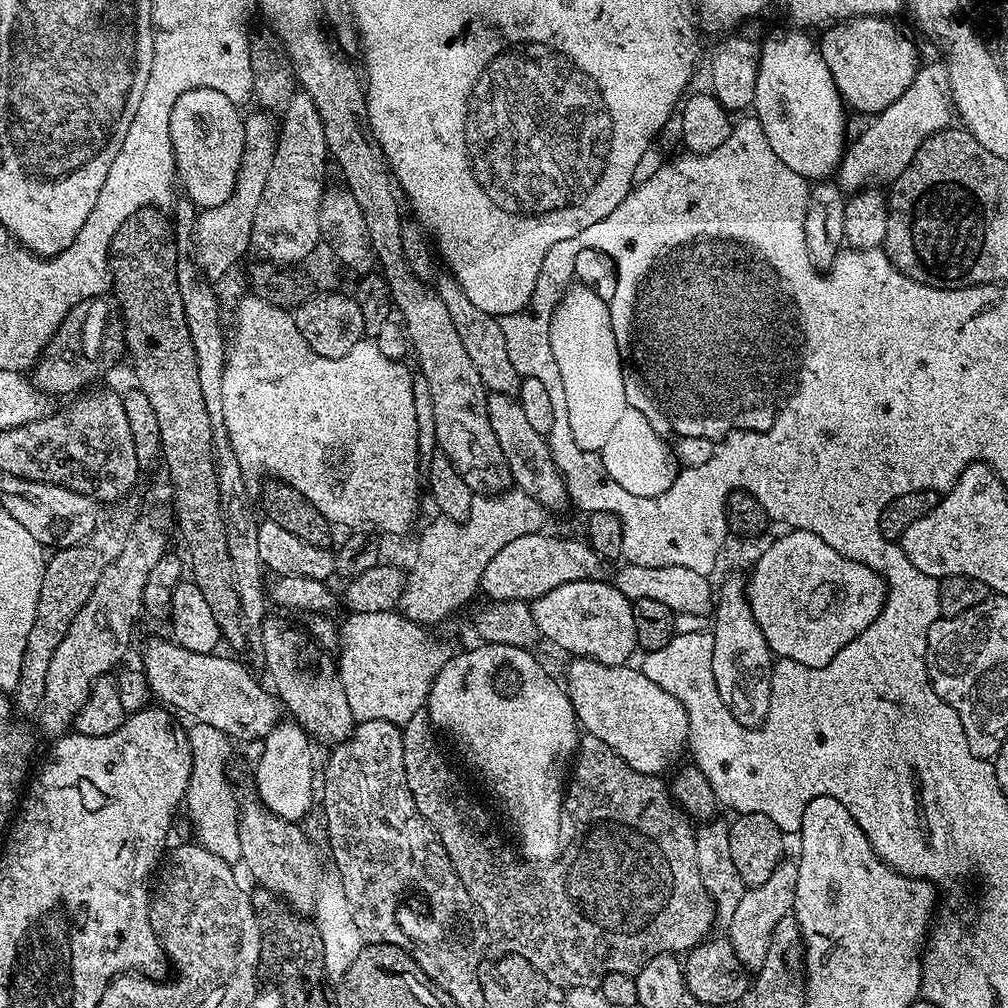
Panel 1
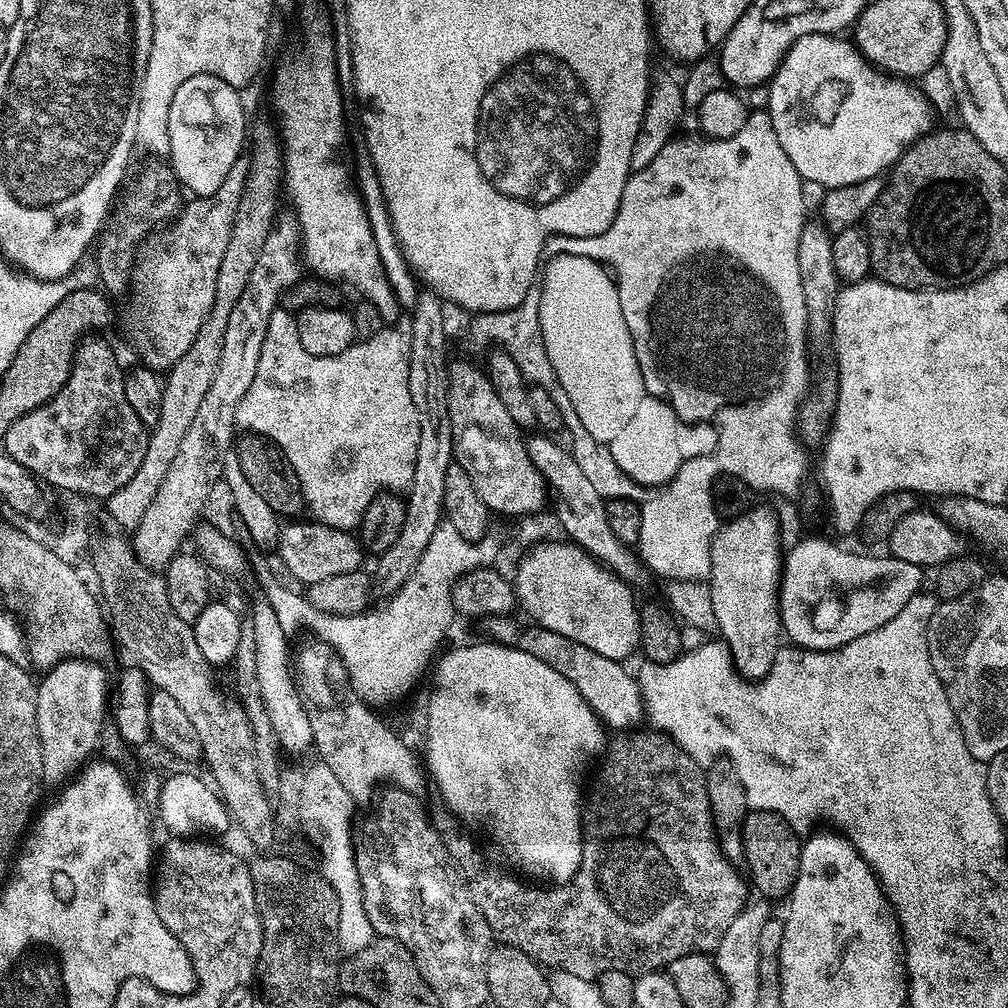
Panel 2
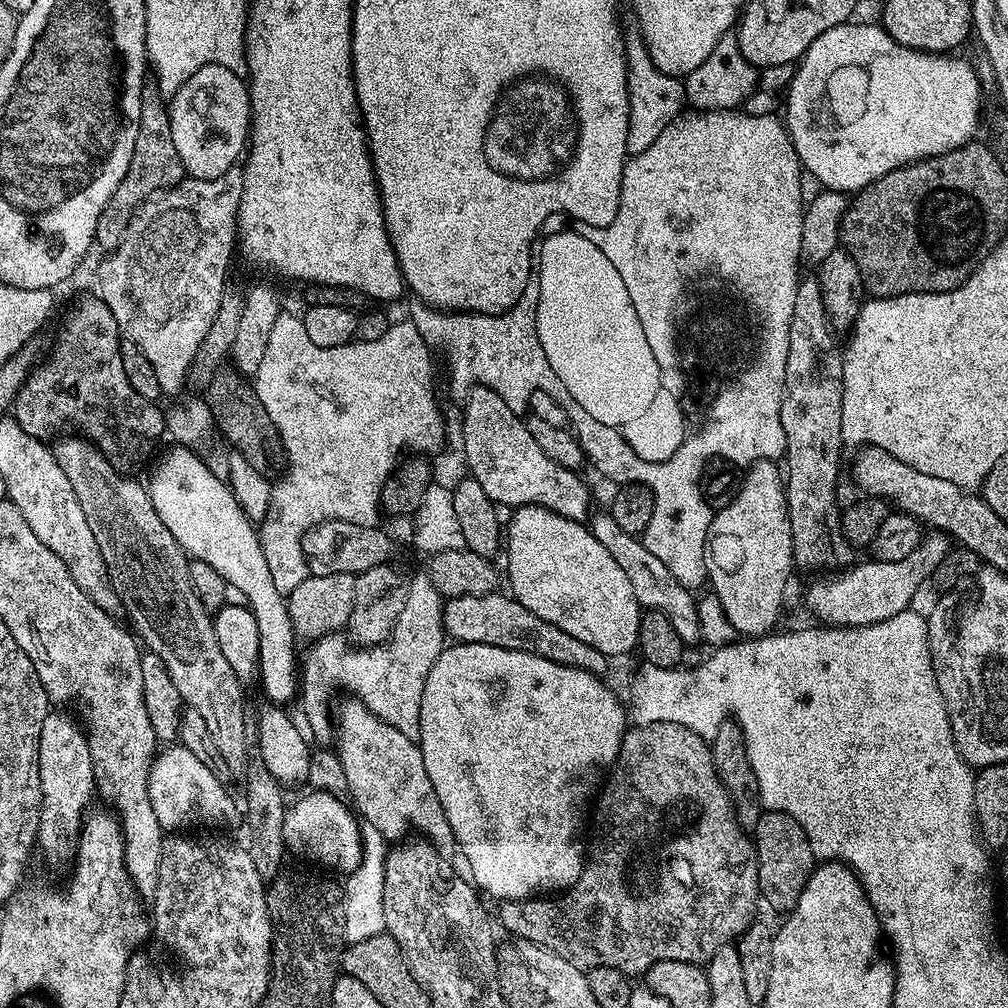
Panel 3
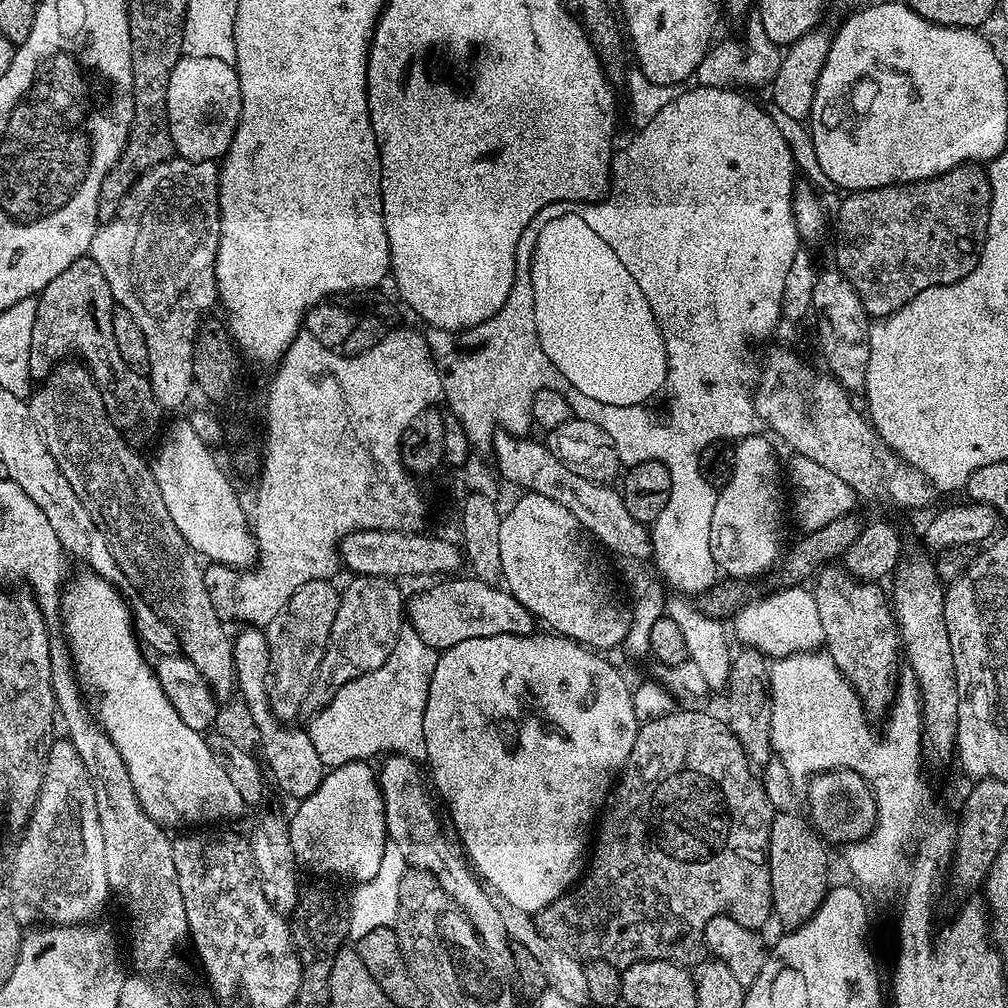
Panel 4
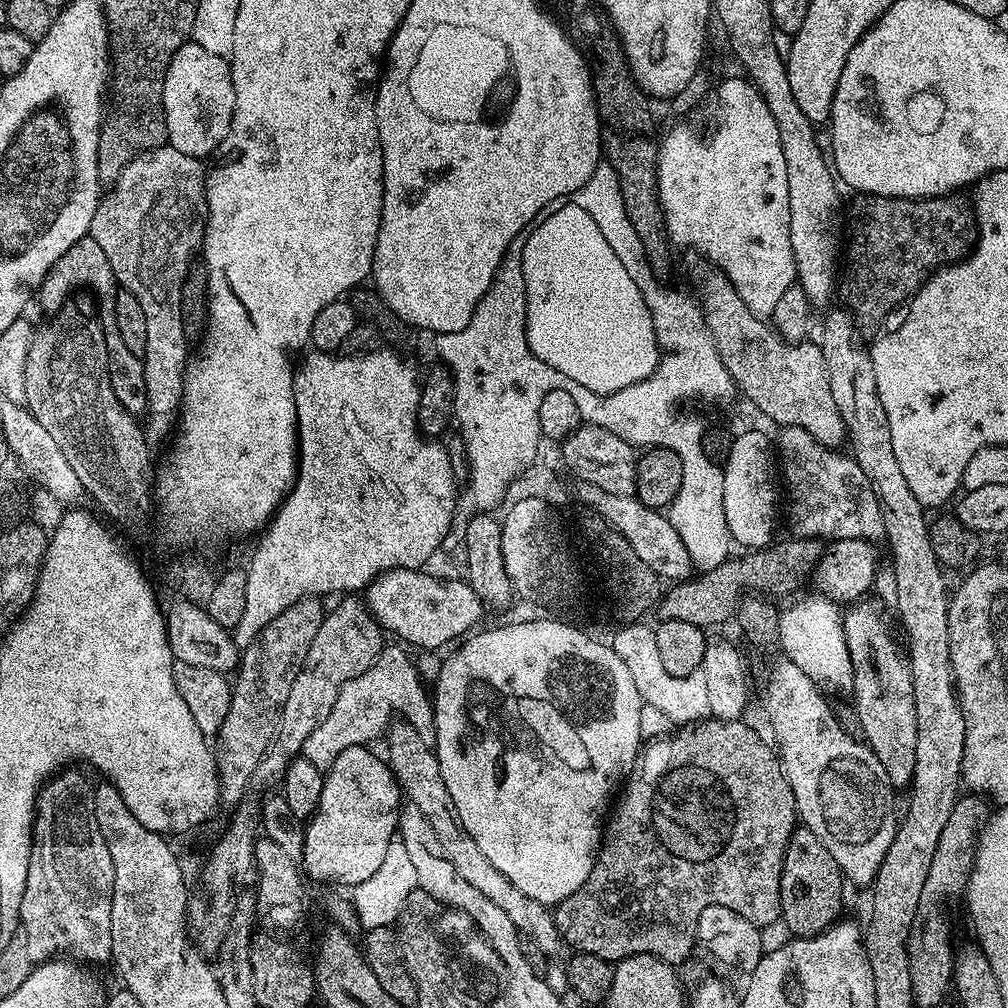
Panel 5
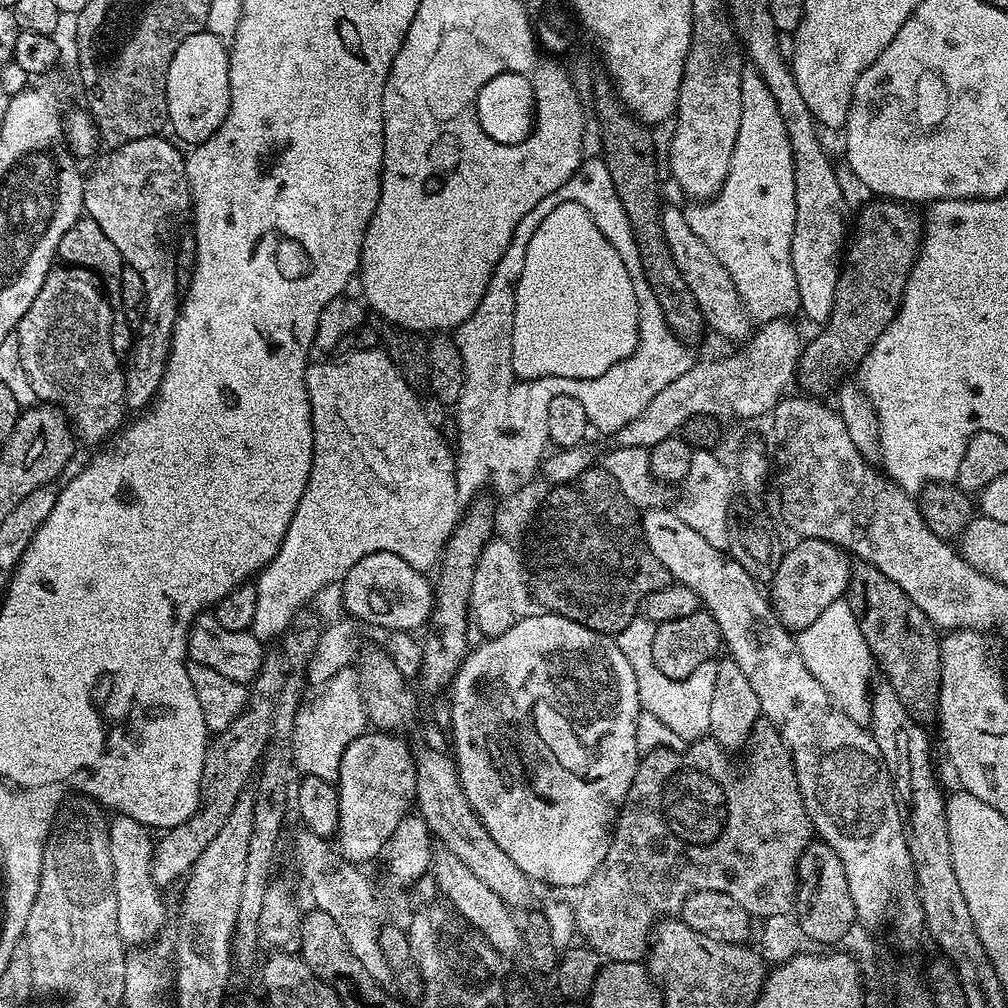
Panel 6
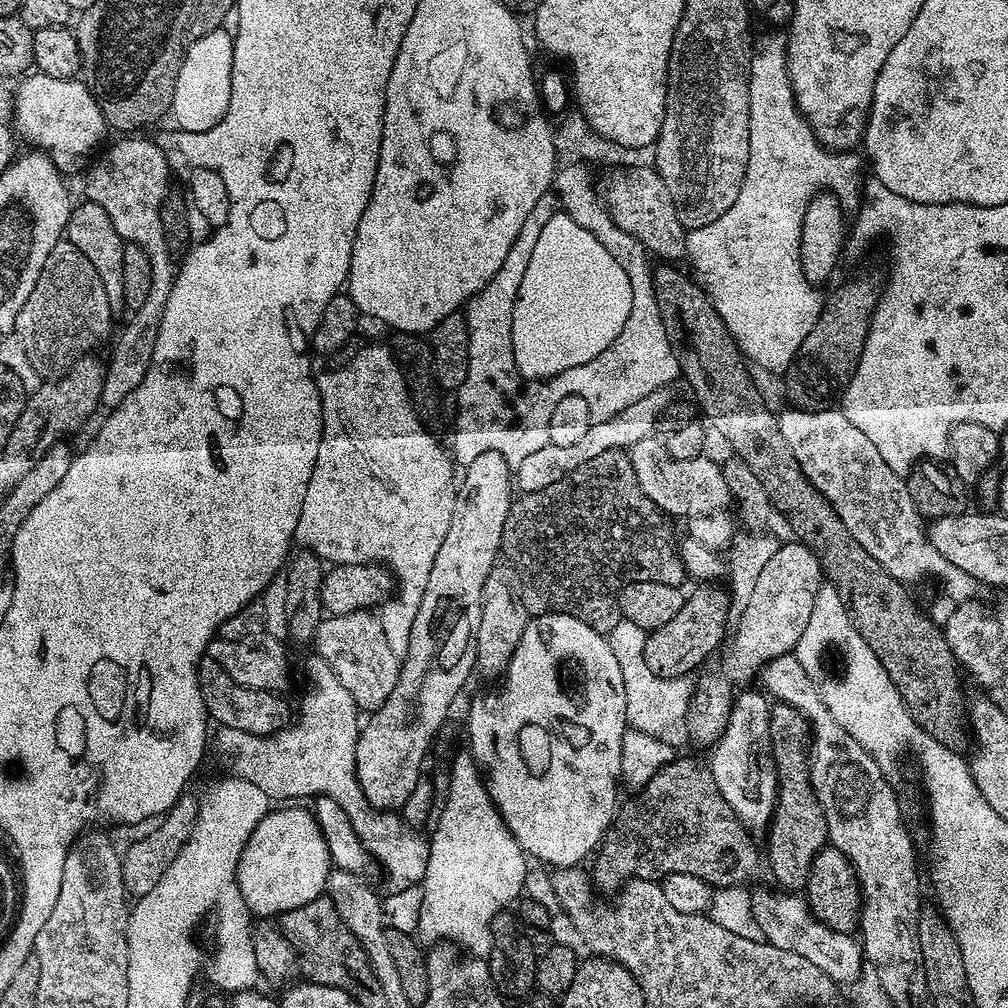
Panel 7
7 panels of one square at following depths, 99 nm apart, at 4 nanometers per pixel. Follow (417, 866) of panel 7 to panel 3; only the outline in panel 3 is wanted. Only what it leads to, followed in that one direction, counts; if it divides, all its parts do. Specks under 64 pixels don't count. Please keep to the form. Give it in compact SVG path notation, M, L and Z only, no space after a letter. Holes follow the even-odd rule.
M420 574L411 577L406 606L402 606L402 614L398 614L398 622L385 643L350 646L340 634L329 634L315 641L309 647L312 649L308 657L302 660L302 691L298 696L304 703L307 731L320 740L333 739L334 724L329 719L328 695L335 688L345 688L382 722L394 726L394 730L402 730L406 738L416 740L420 735L420 703L426 674L430 674L430 666L434 666L446 647L444 605L445 601L438 595L430 577Z

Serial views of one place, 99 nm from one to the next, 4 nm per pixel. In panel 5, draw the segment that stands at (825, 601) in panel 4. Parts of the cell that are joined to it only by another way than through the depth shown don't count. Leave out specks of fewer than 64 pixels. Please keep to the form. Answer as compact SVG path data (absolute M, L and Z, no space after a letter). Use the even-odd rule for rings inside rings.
M861 598L843 613L844 637L846 650L850 652L852 663L852 690L850 699L856 707L856 720L864 731L863 743L867 744L872 752L887 768L888 777L893 789L904 790L912 783L914 774L914 742L918 734L918 722L914 718L914 682L912 681L912 668L908 664L905 649L896 645L892 637L892 628L888 625L888 616L884 608L873 598Z

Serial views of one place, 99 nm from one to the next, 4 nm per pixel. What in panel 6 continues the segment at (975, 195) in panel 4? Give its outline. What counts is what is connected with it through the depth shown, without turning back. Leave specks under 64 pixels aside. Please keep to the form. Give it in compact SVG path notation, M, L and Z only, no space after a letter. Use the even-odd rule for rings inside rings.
M873 198L859 209L854 216L854 235L846 248L846 255L842 260L838 290L834 290L834 310L830 318L819 329L820 332L811 341L805 343L800 354L798 365L798 384L805 393L812 398L828 398L839 389L845 379L844 372L851 368L859 369L863 365L868 351L878 342L882 330L890 326L896 319L896 310L904 300L904 291L908 285L908 275L920 254L922 237L926 227L922 216L914 209L908 208L907 203L891 198Z

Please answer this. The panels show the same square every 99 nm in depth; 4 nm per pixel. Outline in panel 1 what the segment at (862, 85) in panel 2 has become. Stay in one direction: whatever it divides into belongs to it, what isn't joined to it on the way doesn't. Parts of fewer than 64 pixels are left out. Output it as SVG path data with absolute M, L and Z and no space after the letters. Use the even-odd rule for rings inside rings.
M804 30L784 32L781 36L772 36L765 44L759 45L760 68L756 71L751 111L760 121L766 134L766 142L770 142L770 150L778 154L780 161L794 174L804 177L809 182L819 182L831 177L839 169L840 159L846 152L844 142L844 112L846 105L840 98L840 92L833 82L830 70L822 58L817 41L811 40Z

